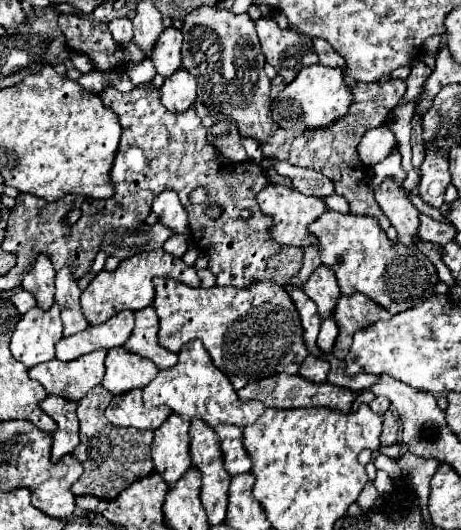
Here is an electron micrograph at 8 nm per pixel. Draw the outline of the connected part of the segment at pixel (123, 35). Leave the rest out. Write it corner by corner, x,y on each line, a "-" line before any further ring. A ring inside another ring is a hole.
113,18
109,22
109,30
113,34
113,38
117,40
119,46
127,44
131,38
133,38
133,28
131,28
131,20
129,18

